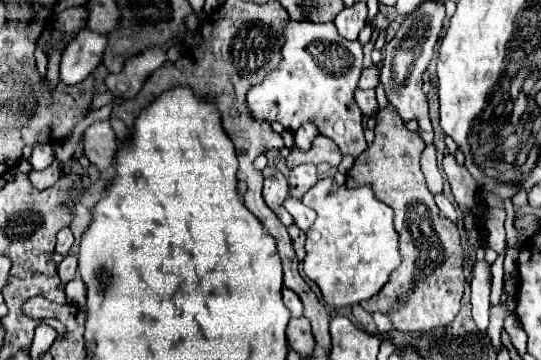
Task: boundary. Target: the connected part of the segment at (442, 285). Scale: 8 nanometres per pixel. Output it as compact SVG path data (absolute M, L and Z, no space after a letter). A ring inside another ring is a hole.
M386 105L382 113L376 119L376 137L374 143L366 147L362 157L358 157L358 165L354 163L352 169L346 175L346 187L356 189L362 185L372 187L376 199L384 201L388 207L394 209L394 227L400 235L400 255L402 263L400 267L390 275L388 283L380 289L378 295L374 295L370 301L364 301L362 307L370 313L380 311L386 313L394 329L398 331L430 331L436 327L446 327L454 321L454 317L460 311L462 295L464 295L464 247L460 243L460 233L456 225L450 225L442 213L438 213L438 207L434 203L434 195L428 191L424 175L420 171L420 153L424 151L424 141L416 131L408 131L404 119L394 109L394 105Z

